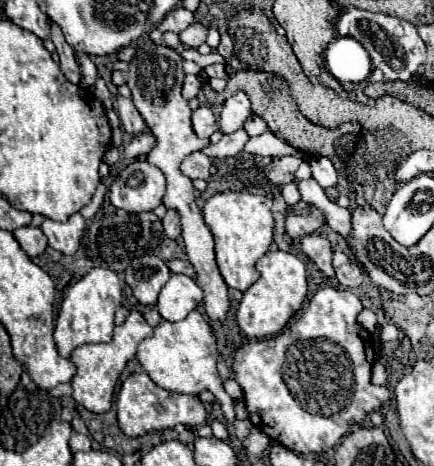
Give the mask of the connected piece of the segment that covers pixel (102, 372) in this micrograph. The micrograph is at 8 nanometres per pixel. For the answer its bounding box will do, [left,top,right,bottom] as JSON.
[71,311,153,413]

